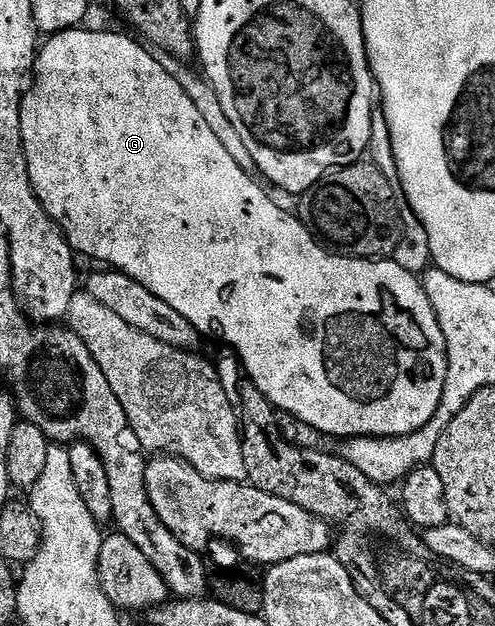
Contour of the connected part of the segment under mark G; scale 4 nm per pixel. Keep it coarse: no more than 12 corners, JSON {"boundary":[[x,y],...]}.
{"boundary":[[52,34],[31,187],[302,426],[405,437],[424,284],[326,248],[140,40]]}

